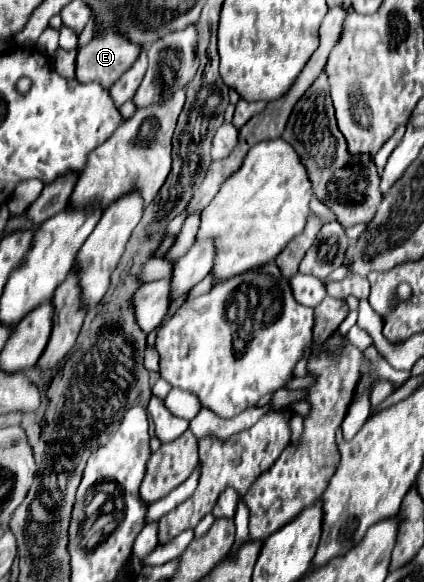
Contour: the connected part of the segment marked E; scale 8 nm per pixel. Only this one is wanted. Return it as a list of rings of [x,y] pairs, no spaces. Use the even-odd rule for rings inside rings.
[[[100,33],[92,41],[78,49],[76,57],[76,79],[94,81],[98,79],[106,89],[136,61],[142,45],[120,37],[120,33]]]

